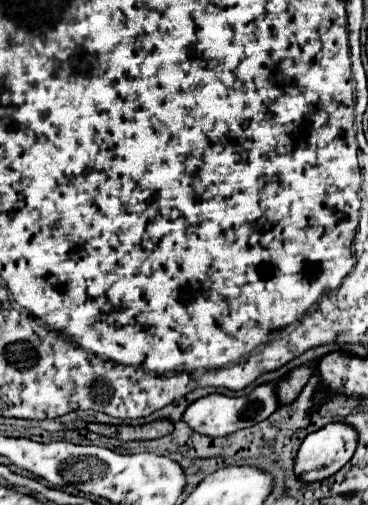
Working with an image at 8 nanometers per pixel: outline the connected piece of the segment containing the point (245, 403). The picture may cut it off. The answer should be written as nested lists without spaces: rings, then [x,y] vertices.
[[[261,384],[251,394],[239,396],[239,398],[229,398],[229,396],[223,396],[223,394],[209,394],[205,398],[193,402],[185,410],[185,422],[199,434],[227,436],[227,434],[233,434],[241,428],[249,428],[257,422],[267,420],[277,408],[279,408],[279,396],[277,396],[275,384]]]

